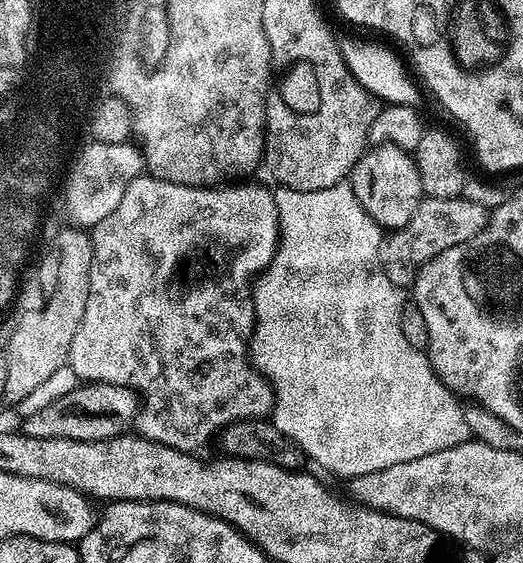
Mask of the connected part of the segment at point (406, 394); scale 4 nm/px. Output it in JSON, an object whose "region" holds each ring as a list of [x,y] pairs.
{"region":[[[351,183],[335,184],[326,190],[310,190],[309,192],[277,187],[274,195],[280,219],[280,245],[276,248],[270,266],[256,277],[252,286],[256,325],[250,341],[250,363],[272,385],[274,403],[270,420],[284,435],[284,439],[291,440],[305,457],[309,461],[313,460],[318,467],[345,478],[365,476],[371,472],[386,470],[390,466],[398,466],[398,462],[410,462],[414,458],[422,458],[426,454],[453,448],[473,439],[470,426],[466,426],[465,405],[461,403],[456,393],[450,391],[441,382],[428,361],[427,355],[421,349],[410,346],[410,342],[406,342],[406,337],[402,335],[402,310],[406,303],[405,289],[394,286],[394,282],[386,278],[384,266],[380,262],[382,229],[374,222],[374,218],[370,218],[370,214],[366,214],[362,202],[358,202],[354,194]]]}

